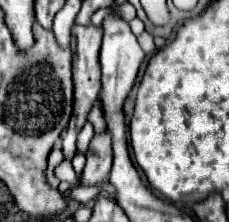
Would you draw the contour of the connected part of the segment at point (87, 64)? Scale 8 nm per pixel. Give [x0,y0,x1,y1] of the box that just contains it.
[62,24,102,157]

